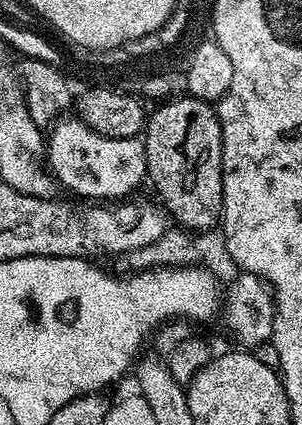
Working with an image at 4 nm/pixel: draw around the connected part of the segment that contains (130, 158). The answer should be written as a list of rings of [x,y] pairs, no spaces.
[[[66,116],[55,122],[48,134],[46,161],[55,183],[61,189],[63,186],[64,189],[71,190],[72,193],[79,194],[82,198],[94,198],[90,200],[122,200],[133,195],[130,193],[147,177],[145,145],[137,137],[109,138],[94,131],[81,117],[70,117]]]

